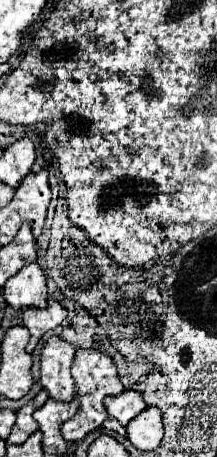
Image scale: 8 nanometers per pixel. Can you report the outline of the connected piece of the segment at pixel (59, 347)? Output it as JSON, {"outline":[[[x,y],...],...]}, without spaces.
{"outline":[[[51,336],[43,346],[39,382],[49,392],[49,398],[55,402],[71,402],[75,398],[75,382],[71,376],[73,354],[75,348],[57,336]]]}

